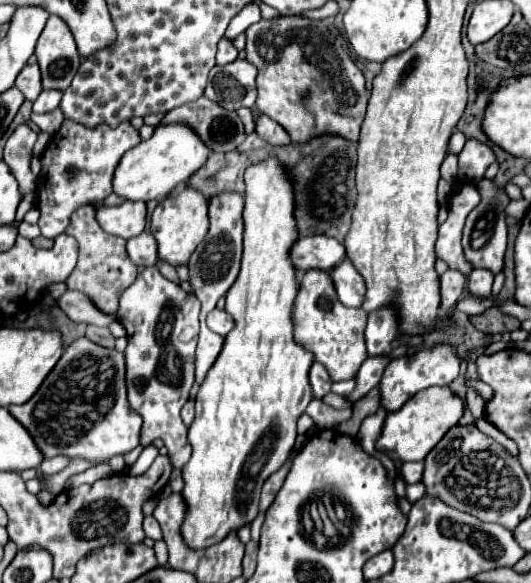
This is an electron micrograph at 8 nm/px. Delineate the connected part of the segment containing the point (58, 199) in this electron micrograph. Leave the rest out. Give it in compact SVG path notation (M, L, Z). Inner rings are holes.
M65 119L41 155L43 169L37 181L41 235L55 239L59 233L67 229L69 217L77 207L87 205L95 199L101 201L107 195L111 195L113 193L111 181L117 163L131 147L139 143L141 143L139 131L129 121L121 121L113 129L107 123L101 123L91 129L71 119Z

